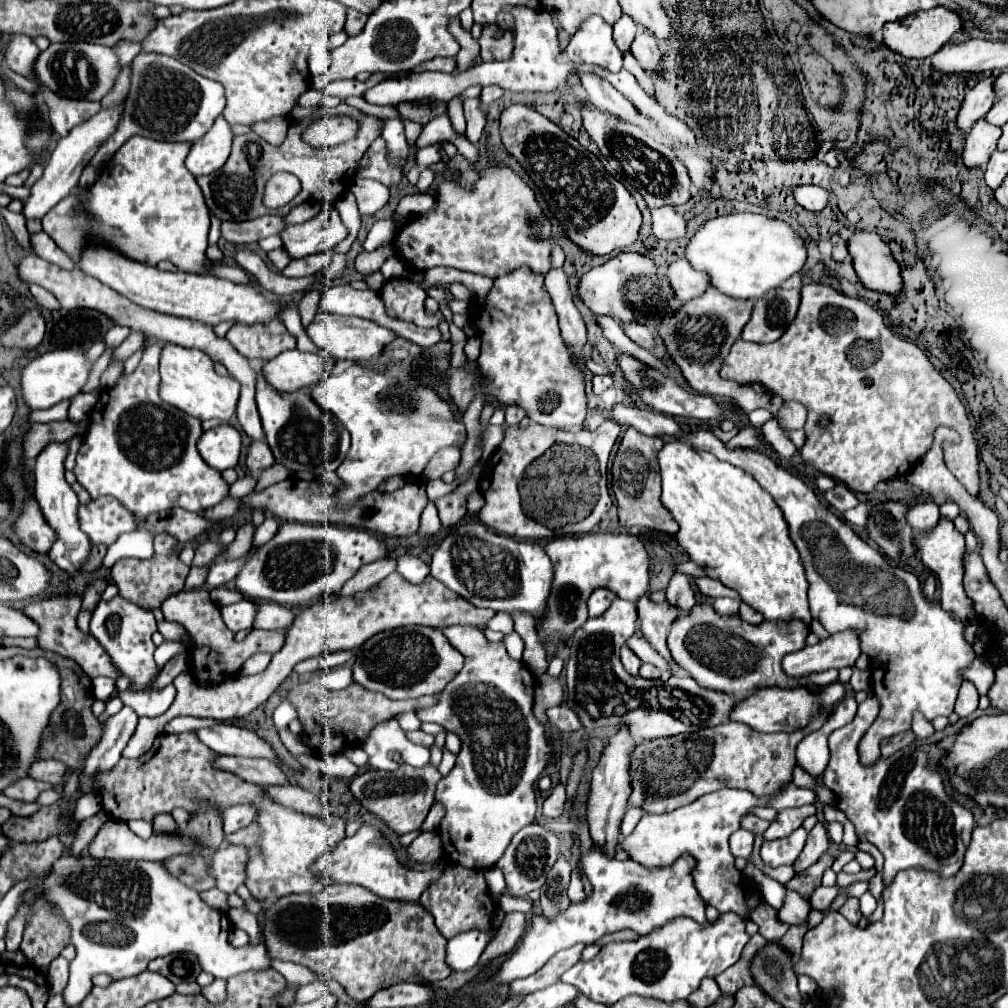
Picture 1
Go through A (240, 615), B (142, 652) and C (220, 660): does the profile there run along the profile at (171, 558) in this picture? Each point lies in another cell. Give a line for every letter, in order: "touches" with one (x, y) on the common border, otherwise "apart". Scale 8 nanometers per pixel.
A: apart
B: touches (135, 602)
C: touches (170, 595)

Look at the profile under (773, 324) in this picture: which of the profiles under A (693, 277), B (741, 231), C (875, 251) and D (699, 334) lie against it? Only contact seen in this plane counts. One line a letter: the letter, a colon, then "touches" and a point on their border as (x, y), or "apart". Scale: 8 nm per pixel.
A: apart
B: touches (768, 291)
C: apart
D: touches (746, 322)

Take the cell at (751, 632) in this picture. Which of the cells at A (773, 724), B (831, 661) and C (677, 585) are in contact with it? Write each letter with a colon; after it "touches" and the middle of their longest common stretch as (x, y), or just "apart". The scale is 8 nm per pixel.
A: touches (772, 686)
B: touches (802, 676)
C: touches (690, 611)

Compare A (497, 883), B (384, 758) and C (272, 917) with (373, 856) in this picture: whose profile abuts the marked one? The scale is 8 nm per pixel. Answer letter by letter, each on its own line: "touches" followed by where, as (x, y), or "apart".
A: apart
B: apart
C: touches (371, 892)

